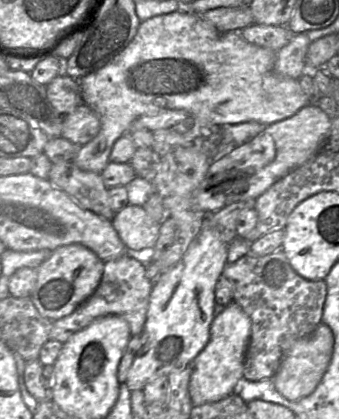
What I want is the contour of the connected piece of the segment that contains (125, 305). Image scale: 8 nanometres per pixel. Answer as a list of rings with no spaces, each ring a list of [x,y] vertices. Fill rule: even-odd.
[[[131,255],[104,262],[103,275],[94,293],[71,314],[52,322],[49,340],[64,344],[76,332],[109,315],[124,318],[129,324],[131,336],[140,336],[145,325],[153,285],[145,275],[145,265]]]

